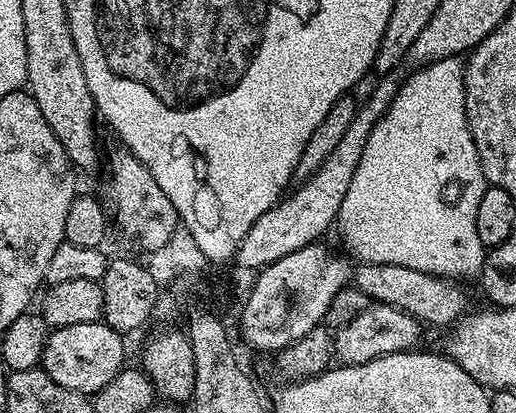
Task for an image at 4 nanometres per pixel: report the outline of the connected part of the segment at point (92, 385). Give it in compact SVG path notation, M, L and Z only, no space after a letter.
M105 321L72 323L72 327L51 328L46 335L46 346L42 352L40 368L60 387L83 395L93 395L103 389L118 373L126 361L126 345L123 334L108 327Z

